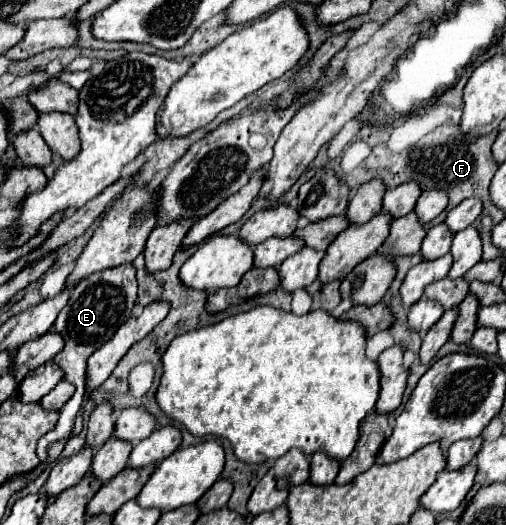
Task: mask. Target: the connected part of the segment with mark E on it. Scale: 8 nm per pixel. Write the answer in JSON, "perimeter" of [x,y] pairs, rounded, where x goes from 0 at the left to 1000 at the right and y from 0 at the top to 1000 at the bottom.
{"perimeter":[[[237,503],[213,514],[198,514],[190,522],[178,522],[162,530],[134,571],[134,579],[119,590],[119,602],[111,606],[107,629],[119,632],[130,644],[130,659],[119,674],[111,674],[107,690],[123,697],[130,709],[130,724],[150,735],[146,754],[130,766],[117,781],[119,792],[111,813],[91,830],[75,838],[75,872],[87,880],[91,876],[91,853],[95,846],[138,830],[138,815],[146,808],[146,792],[162,773],[162,754],[166,754],[166,709],[170,709],[170,686],[174,678],[194,667],[202,655],[209,655],[225,632],[257,606],[261,587],[269,579],[269,556],[273,556],[273,537],[269,537],[269,510],[261,503]]]}

